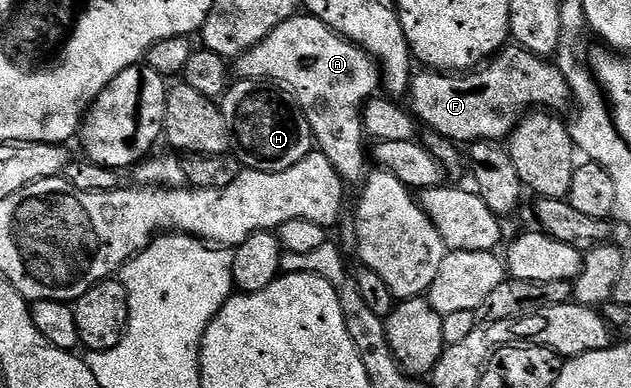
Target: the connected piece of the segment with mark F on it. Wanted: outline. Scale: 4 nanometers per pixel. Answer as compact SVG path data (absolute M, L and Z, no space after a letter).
M507 45L494 56L483 62L477 69L465 73L447 73L433 69L422 69L411 78L408 92L409 110L424 128L435 135L443 135L445 139L454 140L458 145L471 145L482 140L509 140L515 127L522 122L527 113L535 109L545 109L550 113L562 113L565 107L571 106L570 90L564 73L553 62L543 56L534 55L528 49L517 45Z

